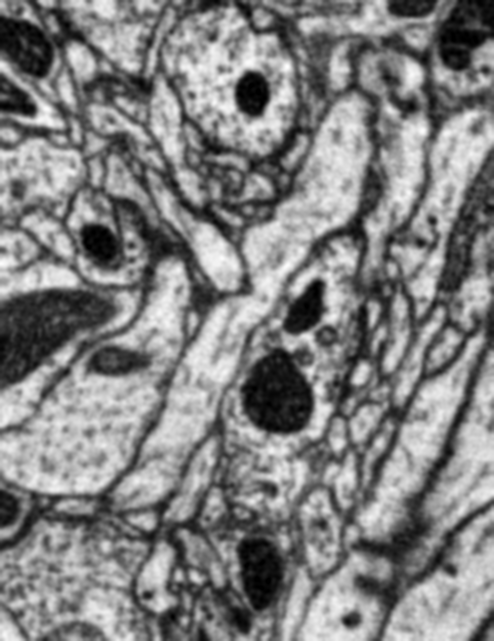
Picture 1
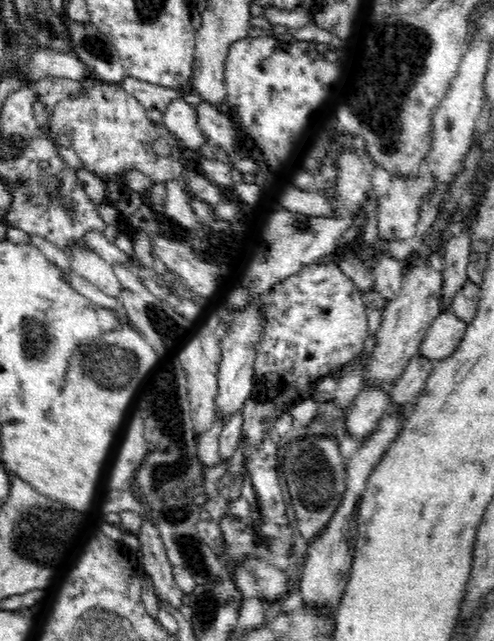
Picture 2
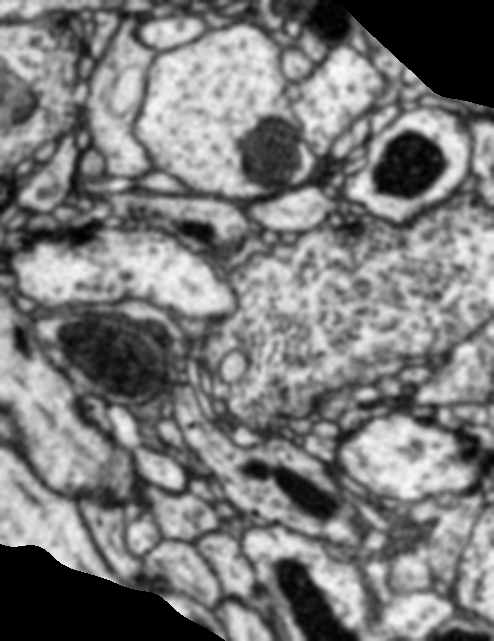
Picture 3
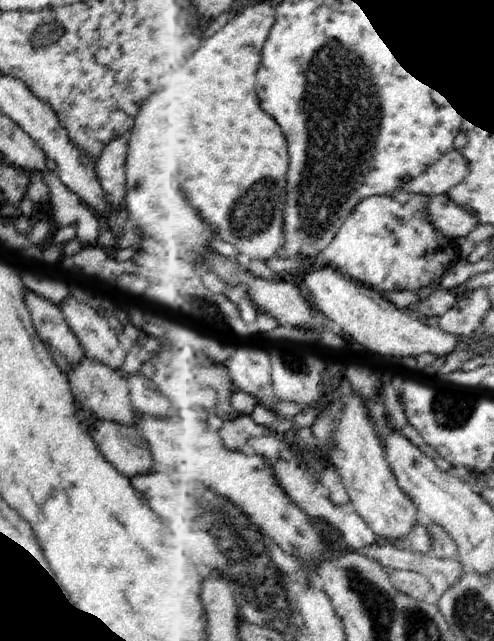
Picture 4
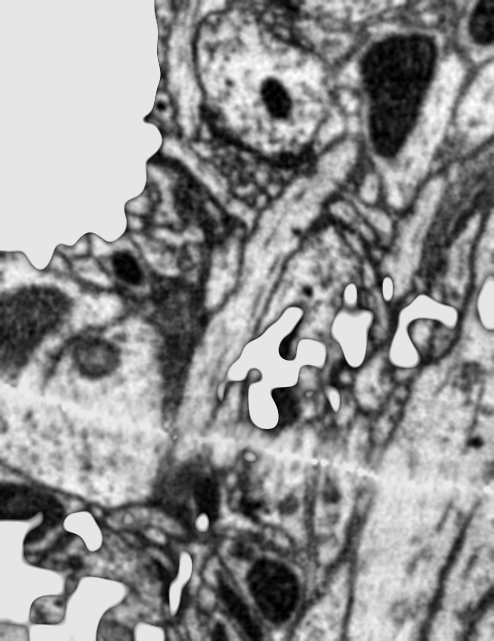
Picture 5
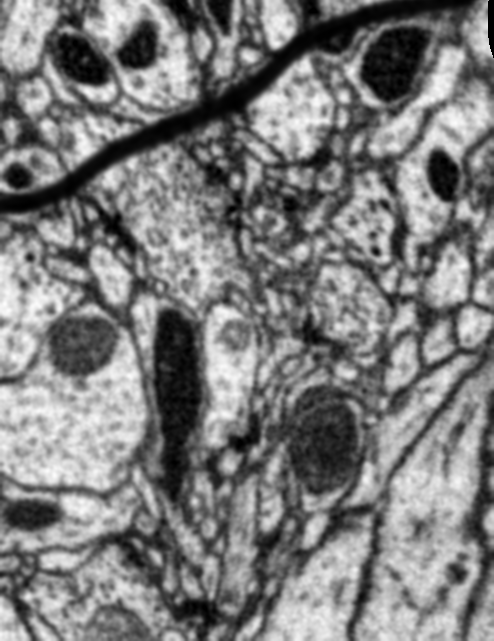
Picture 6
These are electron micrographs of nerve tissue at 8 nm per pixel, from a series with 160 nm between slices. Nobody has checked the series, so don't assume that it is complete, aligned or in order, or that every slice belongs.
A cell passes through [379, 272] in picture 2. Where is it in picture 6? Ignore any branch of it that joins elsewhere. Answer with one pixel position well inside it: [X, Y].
[425, 183]

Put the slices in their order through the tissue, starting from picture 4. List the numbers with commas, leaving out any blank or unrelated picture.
4, 1, 5, 2, 6, 3

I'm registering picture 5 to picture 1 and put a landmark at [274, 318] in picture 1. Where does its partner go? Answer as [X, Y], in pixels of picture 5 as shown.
[264, 300]

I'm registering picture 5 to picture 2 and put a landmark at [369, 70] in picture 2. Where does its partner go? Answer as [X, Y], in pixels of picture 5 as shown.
[397, 81]

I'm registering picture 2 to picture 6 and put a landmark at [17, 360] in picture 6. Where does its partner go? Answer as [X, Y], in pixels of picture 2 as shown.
[41, 381]

